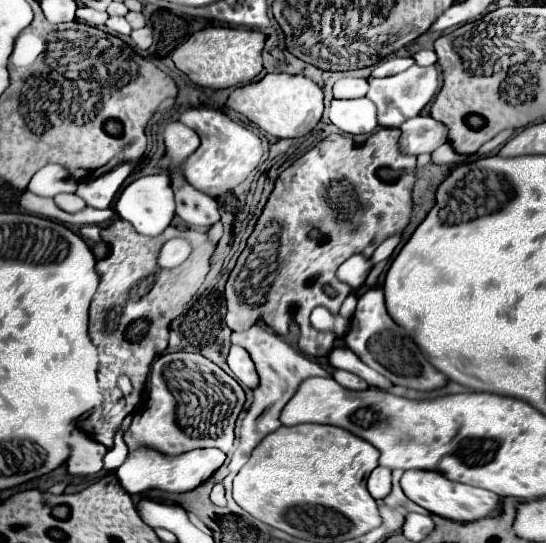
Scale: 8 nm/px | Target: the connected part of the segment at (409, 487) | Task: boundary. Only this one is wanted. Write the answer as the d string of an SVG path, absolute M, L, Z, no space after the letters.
M417 469L405 471L401 477L401 489L419 507L427 509L433 515L439 515L443 519L451 519L457 523L471 523L471 521L483 519L491 511L495 511L499 505L499 497L495 493L489 493L479 487L469 487L463 483L449 481L437 471L417 471Z

